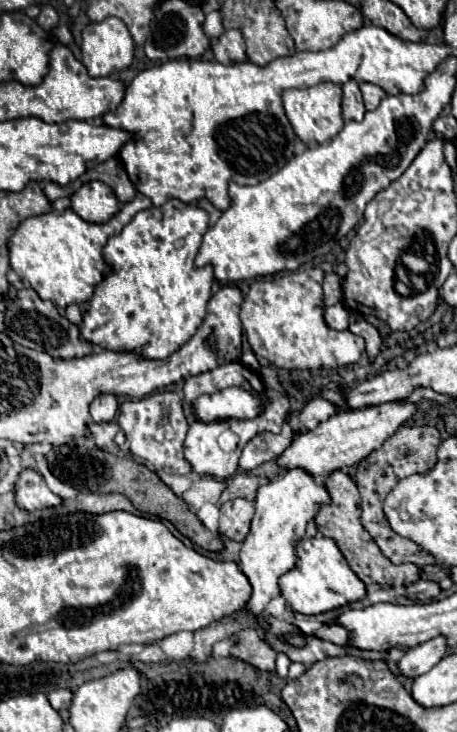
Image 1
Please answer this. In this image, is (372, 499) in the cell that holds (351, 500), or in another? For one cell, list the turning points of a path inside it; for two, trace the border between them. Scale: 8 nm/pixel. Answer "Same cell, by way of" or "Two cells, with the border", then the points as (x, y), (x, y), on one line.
Two cells, with the border (352, 475), (361, 494), (361, 521), (363, 527), (367, 529), (373, 541), (377, 543), (381, 553), (394, 564), (412, 563), (416, 566)

